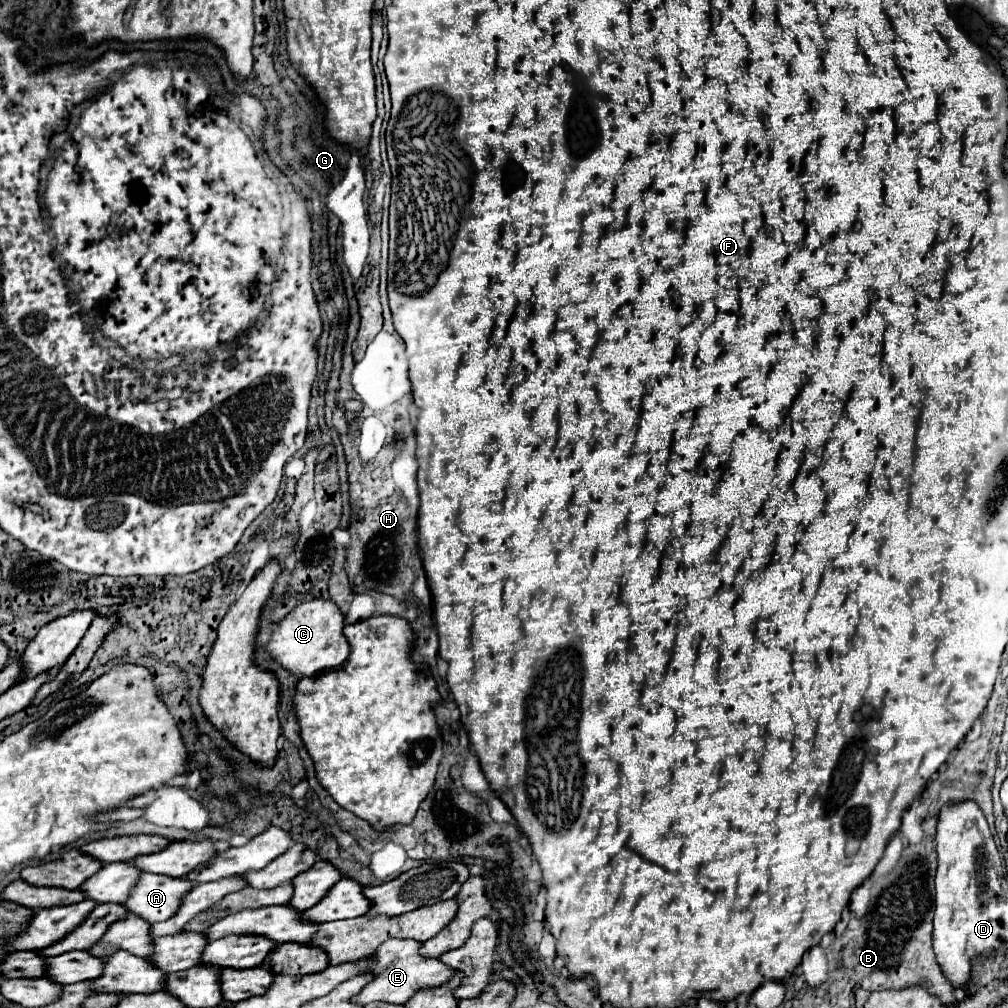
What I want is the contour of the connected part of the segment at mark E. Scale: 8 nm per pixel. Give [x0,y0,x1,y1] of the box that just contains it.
[354,938,456,1006]

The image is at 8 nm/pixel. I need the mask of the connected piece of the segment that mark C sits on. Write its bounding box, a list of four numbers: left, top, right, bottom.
[266,600,350,676]

